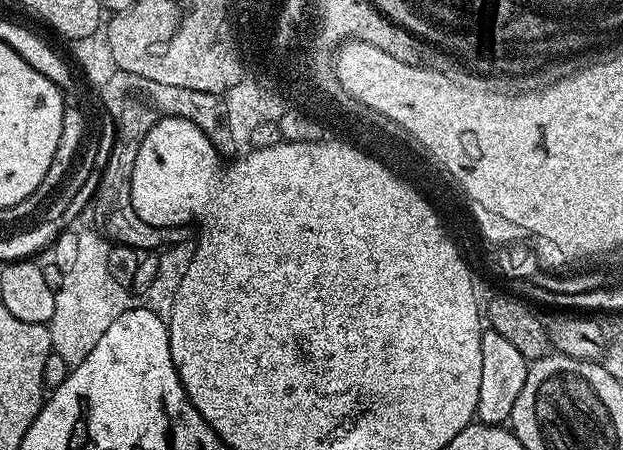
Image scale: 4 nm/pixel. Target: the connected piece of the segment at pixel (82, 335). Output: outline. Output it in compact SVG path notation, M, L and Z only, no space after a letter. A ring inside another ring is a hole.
M86 203L76 217L78 223L74 225L77 240L77 258L75 264L70 270L63 272L62 280L54 292L54 300L56 301L53 315L49 321L50 342L51 348L60 356L64 357L67 363L75 360L76 354L73 351L78 351L81 356L86 355L89 351L104 337L104 332L124 313L129 306L131 306L132 299L130 299L129 290L120 285L109 272L108 268L108 253L111 248L111 242L100 234L95 225L96 215L94 214L93 206Z

